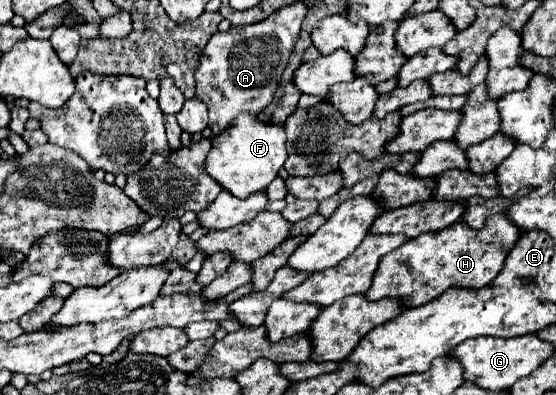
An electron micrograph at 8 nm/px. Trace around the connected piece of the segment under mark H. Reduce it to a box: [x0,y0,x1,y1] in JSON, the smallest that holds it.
[367,212,519,308]

